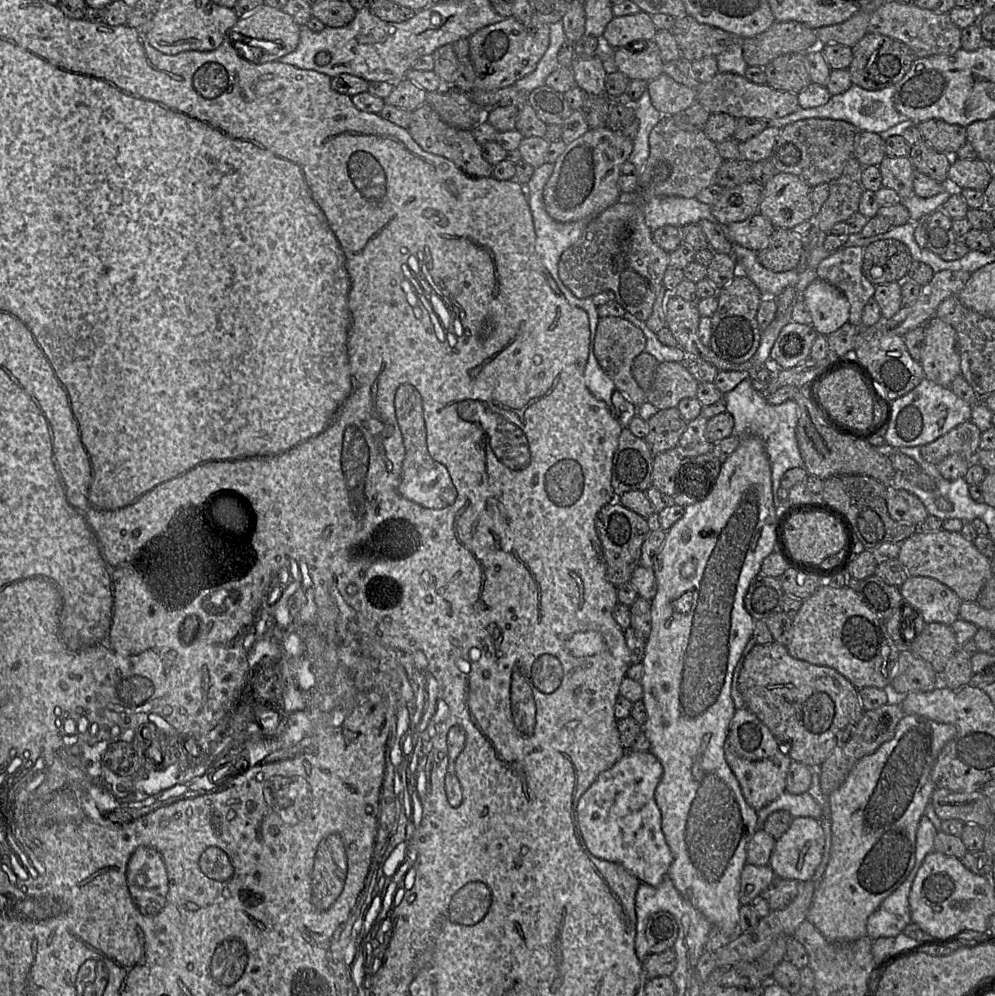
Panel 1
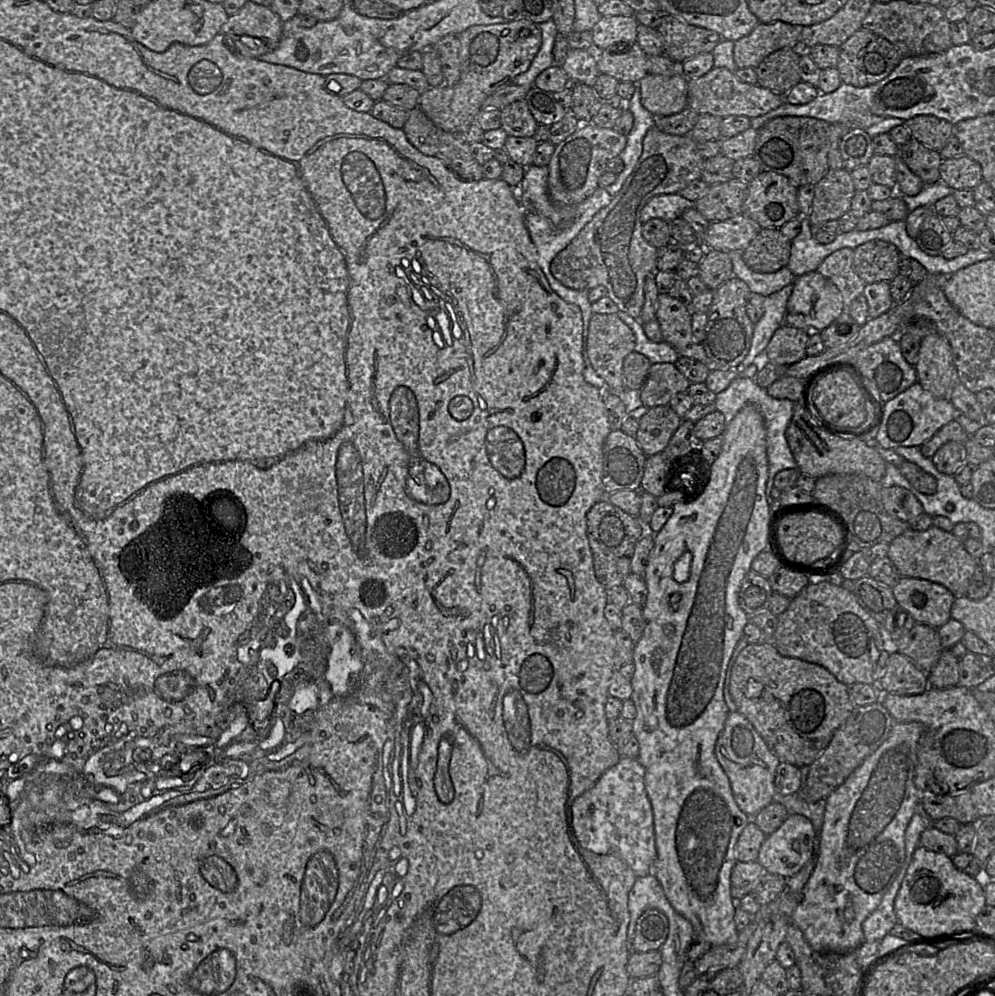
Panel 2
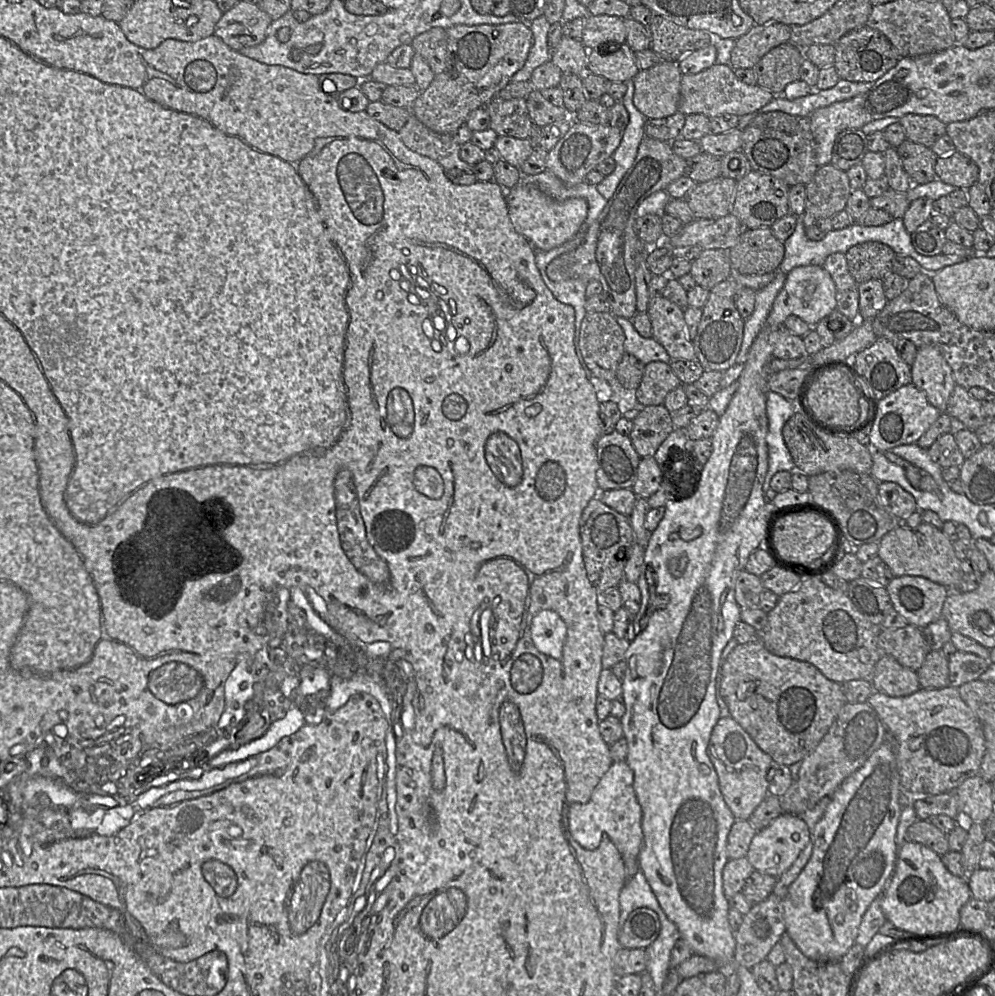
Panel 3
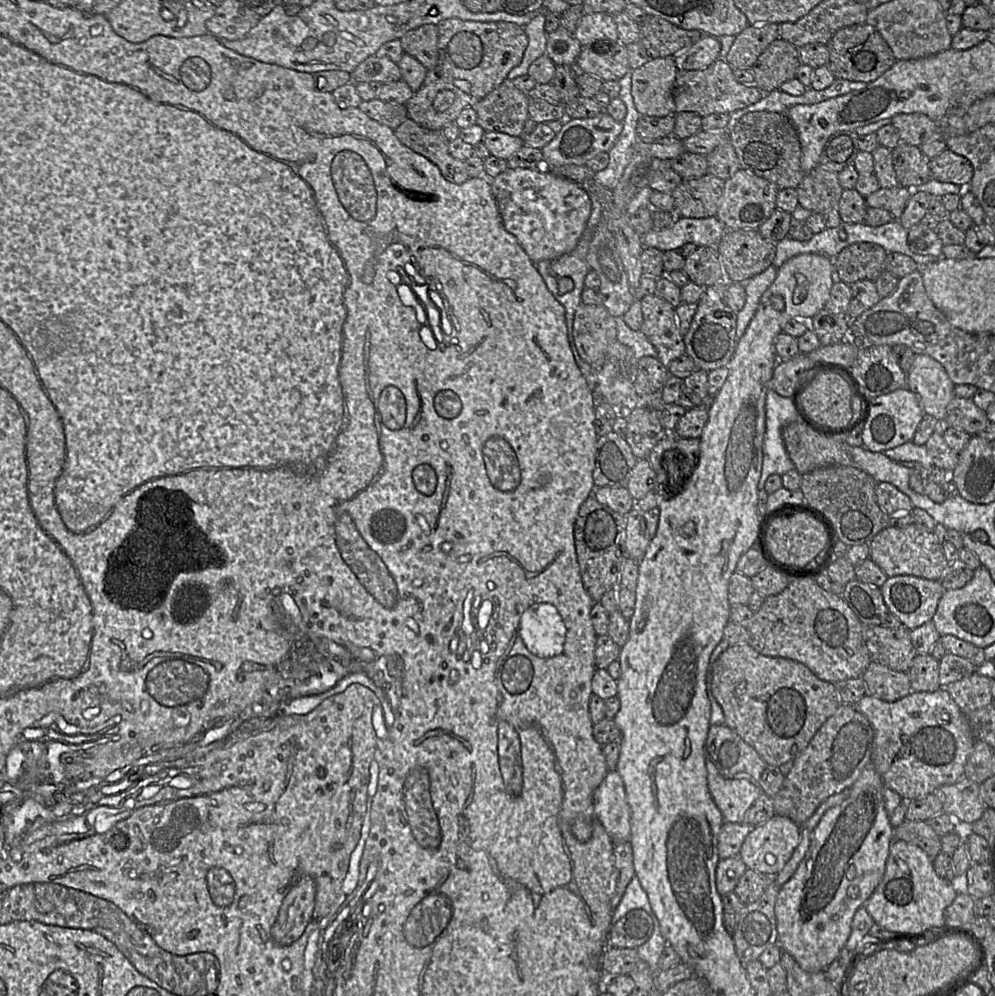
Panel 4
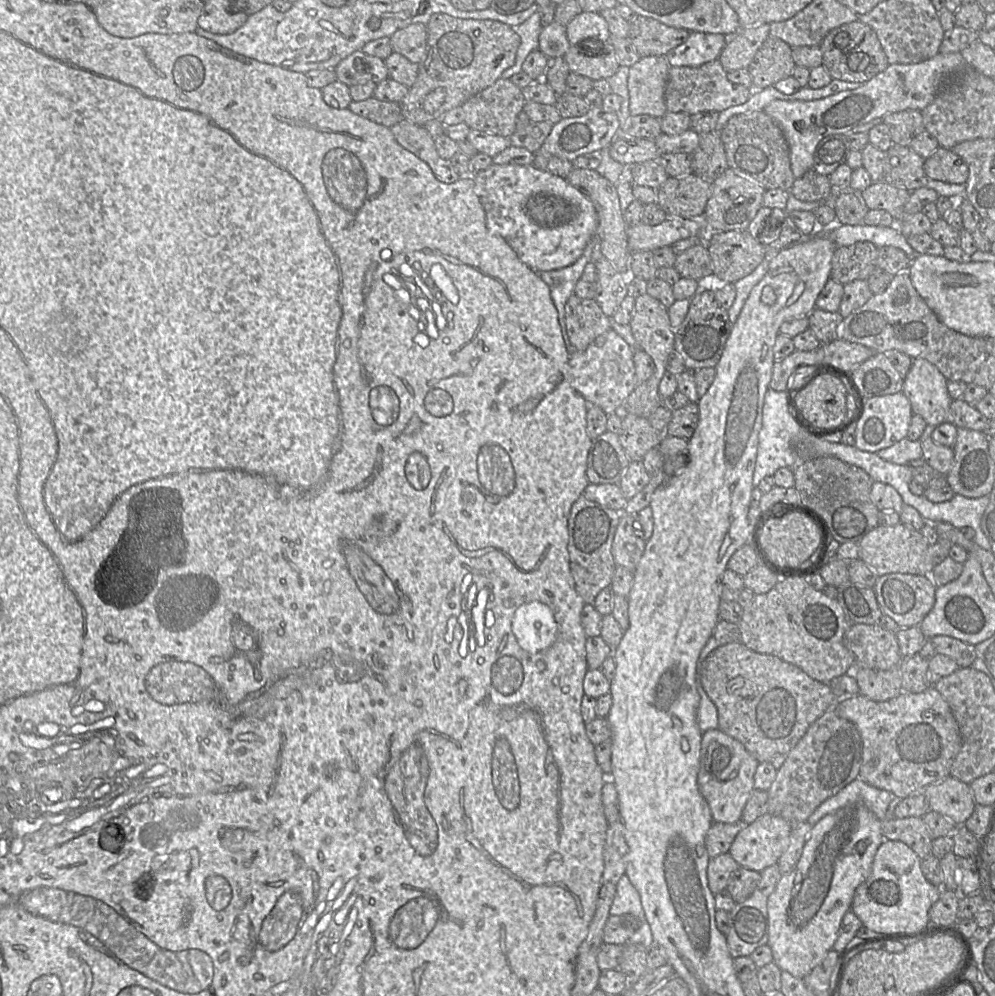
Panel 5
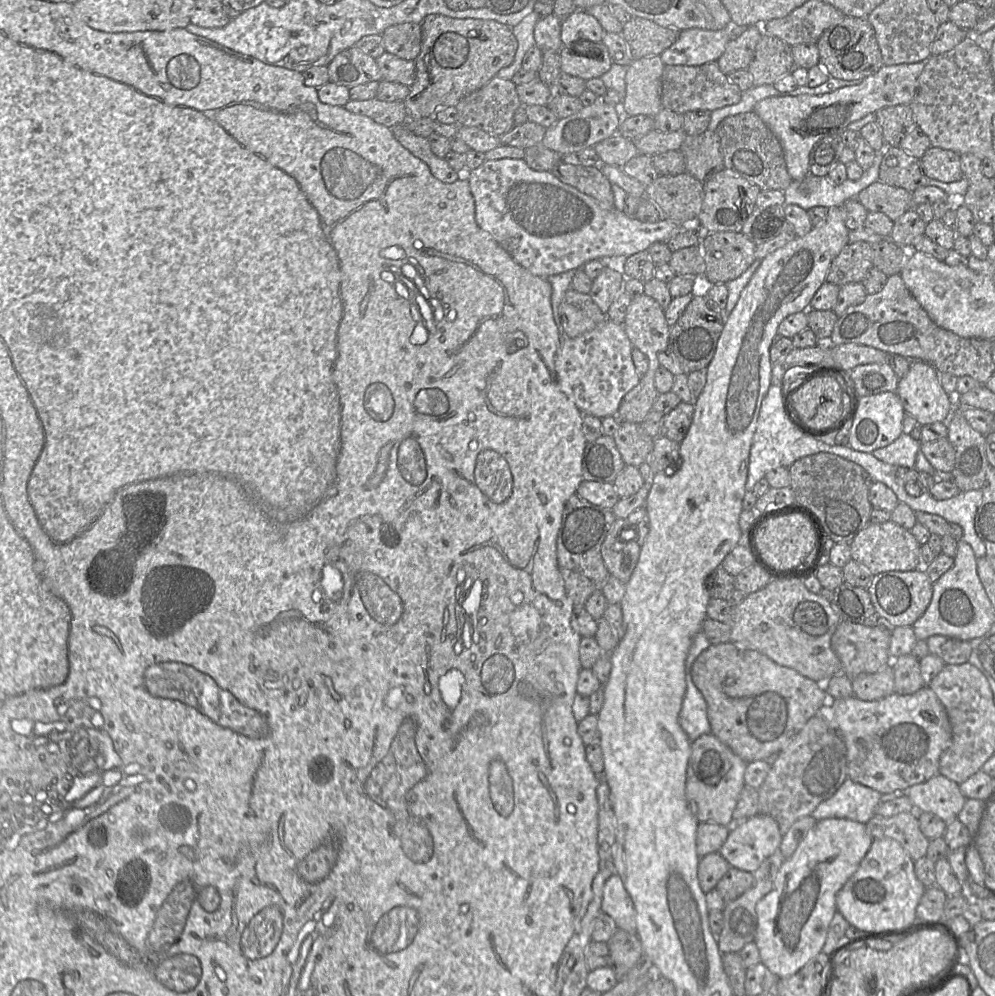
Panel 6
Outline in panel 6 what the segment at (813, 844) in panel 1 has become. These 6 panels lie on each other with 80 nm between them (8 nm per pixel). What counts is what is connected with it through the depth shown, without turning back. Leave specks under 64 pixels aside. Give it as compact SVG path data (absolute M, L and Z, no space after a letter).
M758 813L742 822L734 823L729 828L729 835L718 853L734 868L753 873L780 848L783 835L777 822L768 815Z

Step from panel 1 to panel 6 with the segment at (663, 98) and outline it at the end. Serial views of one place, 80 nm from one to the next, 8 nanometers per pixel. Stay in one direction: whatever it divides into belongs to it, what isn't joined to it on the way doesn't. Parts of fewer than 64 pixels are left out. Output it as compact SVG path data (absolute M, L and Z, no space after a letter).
M658 55L633 60L626 73L626 94L621 103L623 116L654 117L663 109L661 78L665 64Z

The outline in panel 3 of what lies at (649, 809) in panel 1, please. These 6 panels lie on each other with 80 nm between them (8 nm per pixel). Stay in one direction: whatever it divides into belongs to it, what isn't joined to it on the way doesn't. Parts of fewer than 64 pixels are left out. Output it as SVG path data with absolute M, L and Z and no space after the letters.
M625 761L613 762L594 788L589 801L570 805L567 815L569 830L583 848L596 849L605 834L622 856L638 857L643 844L642 810L633 780L633 772Z

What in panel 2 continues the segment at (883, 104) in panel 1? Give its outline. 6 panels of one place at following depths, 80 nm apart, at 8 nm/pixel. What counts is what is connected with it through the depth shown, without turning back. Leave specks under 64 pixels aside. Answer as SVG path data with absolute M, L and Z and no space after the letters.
M841 83L835 91L830 93L819 93L816 98L805 104L791 104L784 101L776 109L771 110L764 115L751 118L751 127L758 130L773 118L780 116L806 116L825 120L830 123L854 125L857 128L866 129L887 118L872 112L872 103L877 91L877 83L865 87L855 87L851 84Z

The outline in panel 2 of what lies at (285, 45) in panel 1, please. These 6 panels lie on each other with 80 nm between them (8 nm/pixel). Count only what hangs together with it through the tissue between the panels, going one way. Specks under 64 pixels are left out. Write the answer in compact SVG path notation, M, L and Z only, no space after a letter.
M248 1L238 13L229 16L219 33L232 53L237 48L245 56L258 56L278 47L283 21L270 7Z

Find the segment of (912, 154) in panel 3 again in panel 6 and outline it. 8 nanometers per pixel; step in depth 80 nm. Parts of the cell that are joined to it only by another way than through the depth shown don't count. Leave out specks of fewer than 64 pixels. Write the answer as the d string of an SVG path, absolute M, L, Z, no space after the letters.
M886 146L879 167L879 181L904 188L911 193L926 185L920 159L910 155L899 146Z

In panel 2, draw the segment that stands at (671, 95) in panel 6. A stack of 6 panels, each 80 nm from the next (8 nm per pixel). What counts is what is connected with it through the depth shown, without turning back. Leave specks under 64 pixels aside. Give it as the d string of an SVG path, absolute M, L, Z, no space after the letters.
M713 67L701 77L688 79L687 85L687 107L699 114L706 113L722 118L736 115L746 116L751 119L776 109L785 101L784 95L758 84L746 83L723 67Z

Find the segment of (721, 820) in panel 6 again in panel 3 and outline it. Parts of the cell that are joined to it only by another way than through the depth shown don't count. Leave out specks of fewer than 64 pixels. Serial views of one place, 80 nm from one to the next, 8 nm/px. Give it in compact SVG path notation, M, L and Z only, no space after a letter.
M730 716L720 718L714 726L710 735L707 754L717 773L722 797L735 820L748 820L756 807L768 795L766 775L775 762Z

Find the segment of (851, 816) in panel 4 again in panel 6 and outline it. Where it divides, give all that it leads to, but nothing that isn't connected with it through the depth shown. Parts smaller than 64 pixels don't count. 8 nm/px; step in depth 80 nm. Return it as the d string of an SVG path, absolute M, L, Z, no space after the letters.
M842 818L817 821L799 843L791 857L784 860L773 883L772 890L756 905L757 930L754 942L761 963L777 977L787 977L799 971L807 962L822 952L830 923L837 911L836 897L868 852L873 837L866 825Z

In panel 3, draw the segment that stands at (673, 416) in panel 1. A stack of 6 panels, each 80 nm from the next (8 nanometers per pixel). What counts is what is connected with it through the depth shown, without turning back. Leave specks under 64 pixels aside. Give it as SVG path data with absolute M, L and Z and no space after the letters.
M663 404L640 408L628 435L641 458L653 457L661 443L674 430L669 410Z

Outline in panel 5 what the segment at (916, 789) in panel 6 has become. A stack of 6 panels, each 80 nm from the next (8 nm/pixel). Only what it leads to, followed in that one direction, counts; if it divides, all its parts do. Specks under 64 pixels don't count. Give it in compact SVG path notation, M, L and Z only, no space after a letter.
M951 776L929 785L922 794L930 810L945 816L956 826L965 824L976 805L970 785Z

